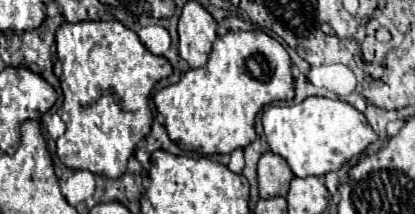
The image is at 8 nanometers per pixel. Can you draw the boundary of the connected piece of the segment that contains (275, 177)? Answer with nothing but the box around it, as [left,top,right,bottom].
[257,152,293,198]

